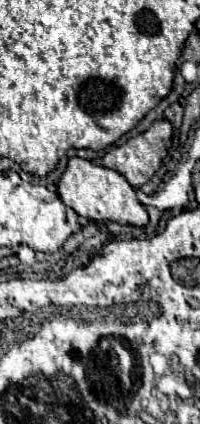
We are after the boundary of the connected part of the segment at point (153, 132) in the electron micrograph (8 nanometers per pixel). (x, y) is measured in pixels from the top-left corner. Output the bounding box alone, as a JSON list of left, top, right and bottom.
[97,120,171,188]

